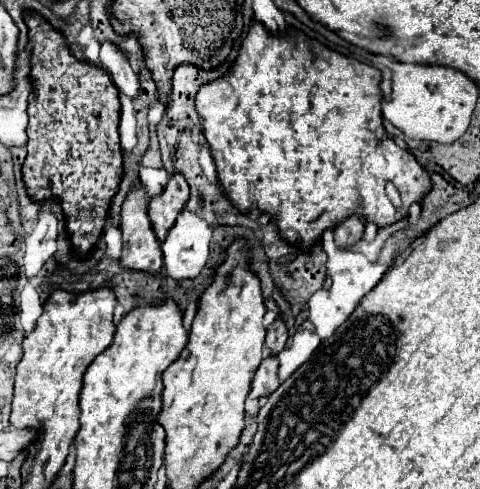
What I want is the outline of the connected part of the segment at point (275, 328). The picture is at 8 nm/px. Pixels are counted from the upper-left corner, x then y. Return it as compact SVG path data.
M277 318L269 328L267 328L267 336L265 336L265 344L269 348L271 354L277 354L287 340L287 326L281 318Z

